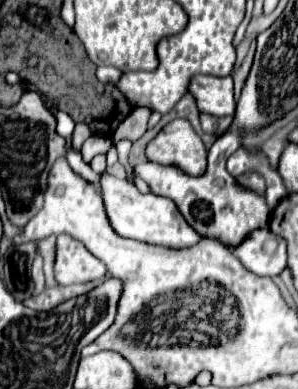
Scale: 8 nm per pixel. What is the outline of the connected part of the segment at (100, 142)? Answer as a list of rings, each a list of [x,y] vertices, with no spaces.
[[[91,136],[91,138],[87,138],[85,142],[83,142],[83,146],[81,146],[81,154],[83,154],[83,160],[85,162],[91,162],[91,158],[95,156],[95,154],[99,154],[99,152],[107,152],[109,150],[109,142],[111,142],[111,138],[107,138],[107,136]]]

